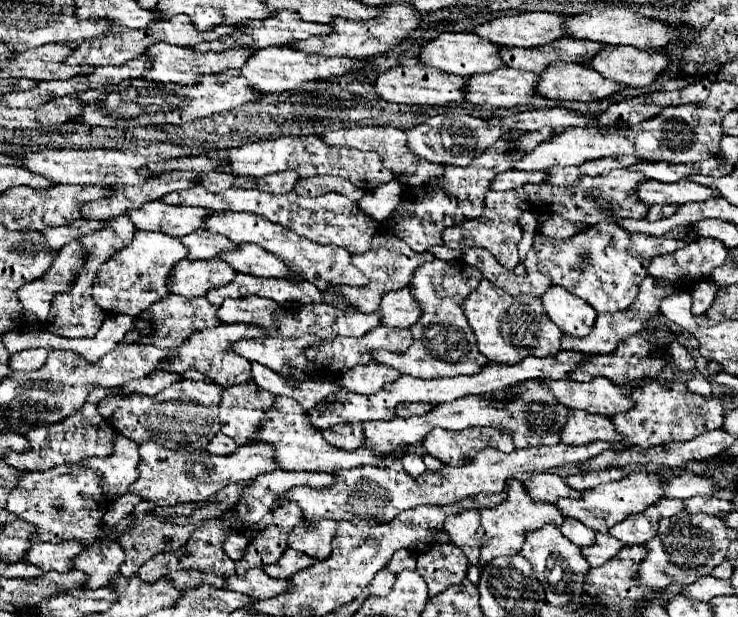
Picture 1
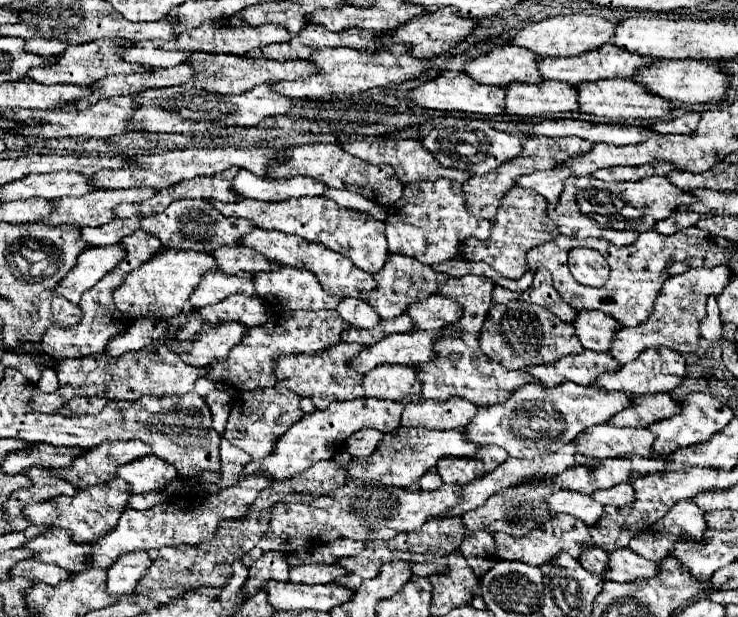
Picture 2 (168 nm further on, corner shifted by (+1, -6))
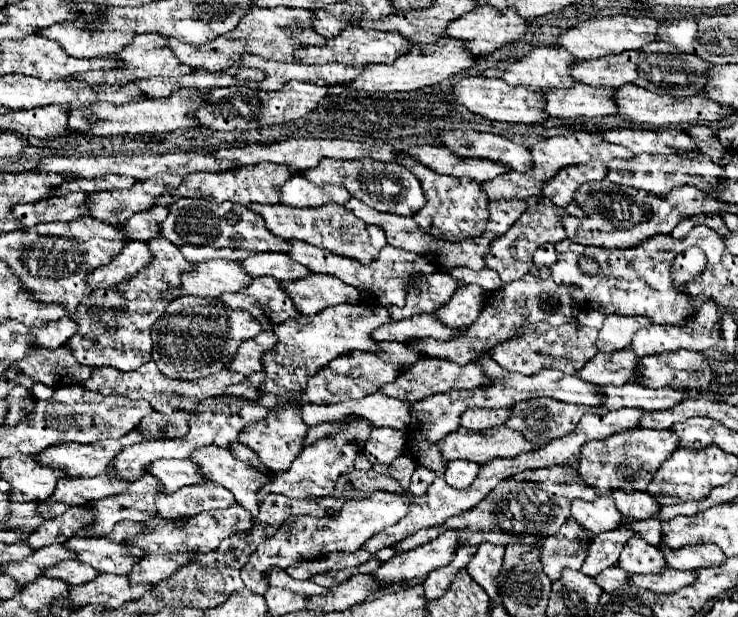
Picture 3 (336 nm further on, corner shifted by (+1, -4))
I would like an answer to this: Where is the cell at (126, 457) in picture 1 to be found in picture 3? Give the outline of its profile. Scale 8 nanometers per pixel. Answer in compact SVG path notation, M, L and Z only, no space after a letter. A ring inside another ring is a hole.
M192 459L154 461L148 467L148 473L158 477L162 483L162 489L168 493L178 491L184 485L198 485L206 481L206 477L200 473L200 467Z

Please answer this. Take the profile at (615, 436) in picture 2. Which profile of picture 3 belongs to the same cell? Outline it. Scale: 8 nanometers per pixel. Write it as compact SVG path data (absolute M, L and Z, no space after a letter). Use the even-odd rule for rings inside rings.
M628 429L604 441L590 441L588 445L584 445L578 473L584 485L594 487L598 495L606 495L612 489L624 489L626 493L646 491L656 469L674 453L676 447L678 447L678 437L674 431Z

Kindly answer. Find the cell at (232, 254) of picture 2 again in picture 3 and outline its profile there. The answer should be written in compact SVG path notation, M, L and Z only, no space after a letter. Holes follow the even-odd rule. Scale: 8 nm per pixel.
M256 253L244 259L242 265L252 277L270 275L280 281L298 281L312 275L308 267L292 261L286 253Z

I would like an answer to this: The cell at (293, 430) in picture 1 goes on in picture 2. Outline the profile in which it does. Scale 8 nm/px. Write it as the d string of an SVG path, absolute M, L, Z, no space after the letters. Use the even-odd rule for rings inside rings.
M404 429L384 433L384 443L368 459L350 459L346 465L332 459L338 467L346 471L352 479L378 479L380 483L390 483L398 487L408 487L420 479L428 469L436 465L442 457L474 457L478 445L464 439L458 431L428 431L428 429Z

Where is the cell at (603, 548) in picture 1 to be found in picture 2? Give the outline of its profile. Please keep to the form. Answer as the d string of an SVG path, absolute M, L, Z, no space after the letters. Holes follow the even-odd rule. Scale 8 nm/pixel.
M628 547L616 549L608 557L608 571L604 571L604 577L610 581L634 581L640 577L652 577L658 571L658 563L652 563Z

